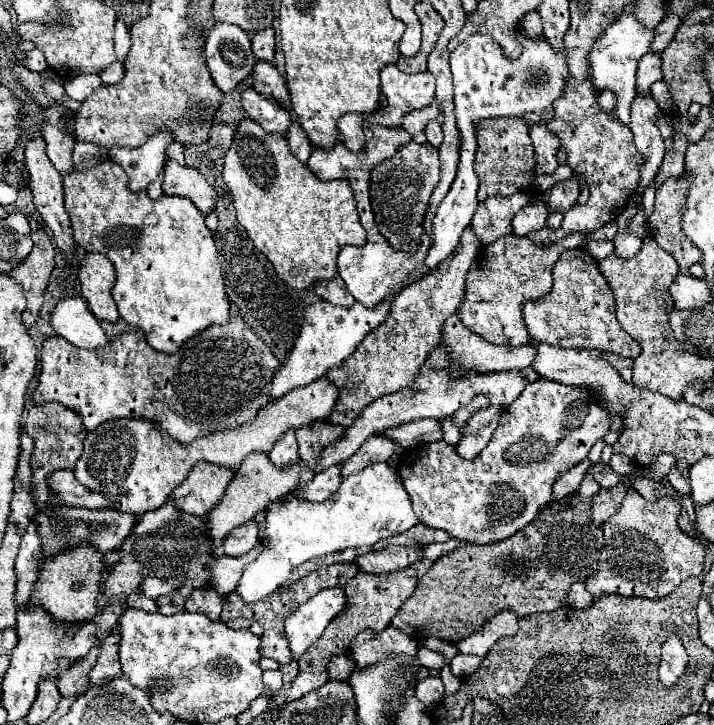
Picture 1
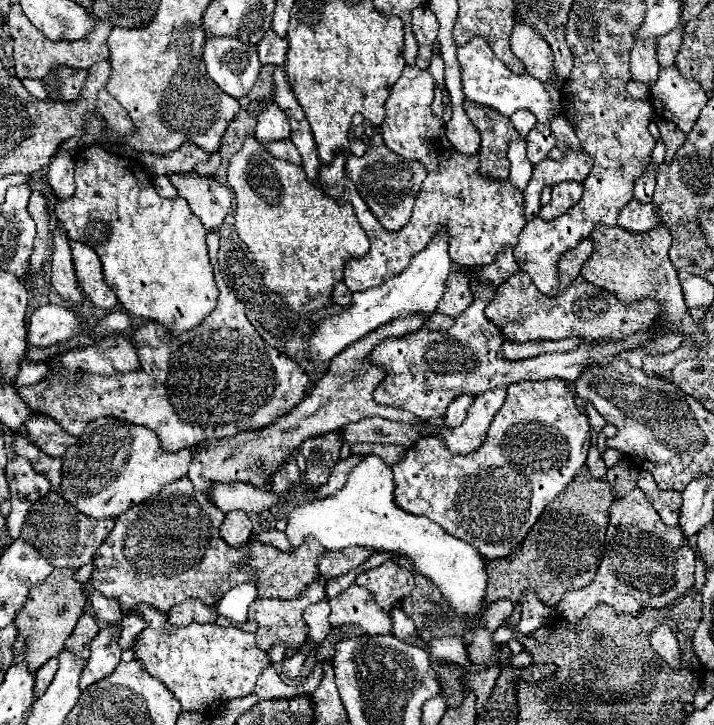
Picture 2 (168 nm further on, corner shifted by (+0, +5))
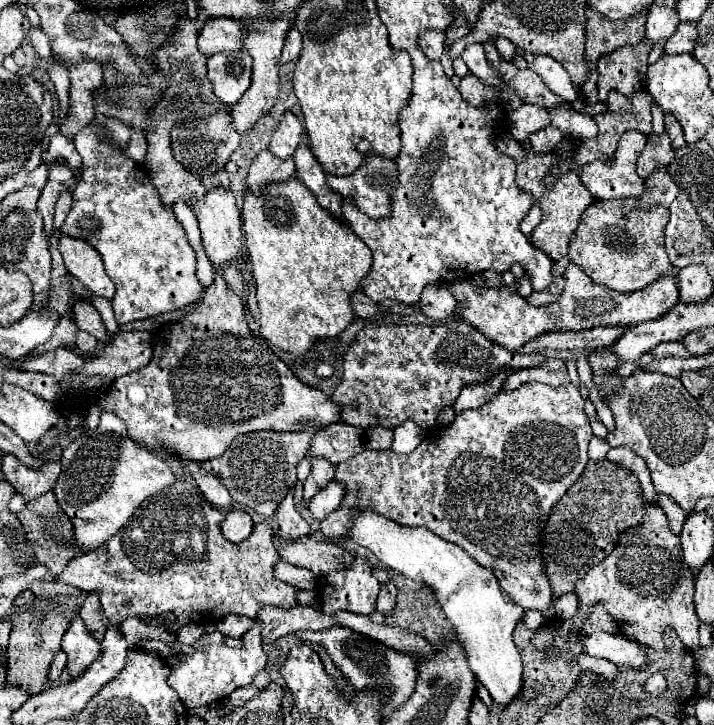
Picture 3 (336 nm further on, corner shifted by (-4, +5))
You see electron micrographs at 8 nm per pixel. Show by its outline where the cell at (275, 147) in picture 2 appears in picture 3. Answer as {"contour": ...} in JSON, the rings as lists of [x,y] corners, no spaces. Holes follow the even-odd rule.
{"contour":[[[268,149],[258,153],[258,157],[252,161],[250,171],[246,175],[246,191],[252,195],[260,195],[264,187],[280,181],[288,181],[294,175],[294,159],[276,159]]]}

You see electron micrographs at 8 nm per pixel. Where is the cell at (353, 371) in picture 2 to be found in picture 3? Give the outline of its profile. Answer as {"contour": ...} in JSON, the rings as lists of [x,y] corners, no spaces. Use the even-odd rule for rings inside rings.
{"contour":[[[264,430],[246,433],[236,437],[224,455],[206,461],[202,467],[222,481],[234,503],[246,505],[264,517],[274,517],[276,507],[297,482],[296,465],[304,457],[304,451],[308,451],[308,439],[312,435],[316,435],[316,431],[294,433]]]}

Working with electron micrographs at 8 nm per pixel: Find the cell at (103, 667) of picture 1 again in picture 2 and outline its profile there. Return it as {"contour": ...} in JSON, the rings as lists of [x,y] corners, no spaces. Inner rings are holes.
{"contour":[[[120,625],[104,627],[100,631],[100,635],[96,635],[96,639],[90,643],[92,655],[90,655],[86,667],[82,669],[82,675],[80,675],[82,689],[108,677],[116,669],[116,665],[120,663],[120,647],[118,647],[120,631],[122,631]]]}

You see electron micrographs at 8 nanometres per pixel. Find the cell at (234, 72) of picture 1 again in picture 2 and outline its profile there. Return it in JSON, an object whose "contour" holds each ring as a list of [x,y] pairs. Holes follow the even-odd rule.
{"contour":[[[210,37],[204,43],[204,63],[210,79],[234,99],[250,91],[258,73],[260,61],[254,47],[246,47],[236,37]]]}

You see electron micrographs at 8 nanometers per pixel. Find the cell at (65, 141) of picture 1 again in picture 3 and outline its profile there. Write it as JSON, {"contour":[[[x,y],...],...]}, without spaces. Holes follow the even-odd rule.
{"contour":[[[66,191],[64,195],[60,195],[60,199],[58,199],[58,203],[56,203],[56,213],[54,213],[54,237],[60,237],[60,227],[62,227],[64,219],[66,219],[66,215],[68,215],[70,207],[72,207],[72,193]]]}

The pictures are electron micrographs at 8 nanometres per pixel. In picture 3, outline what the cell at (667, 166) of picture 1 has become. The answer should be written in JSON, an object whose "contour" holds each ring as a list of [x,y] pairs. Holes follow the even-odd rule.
{"contour":[[[666,113],[664,123],[666,123],[666,129],[668,129],[668,133],[670,133],[672,147],[674,147],[674,149],[684,147],[684,145],[686,145],[686,141],[684,141],[684,133],[682,133],[682,127],[680,127],[680,123],[676,121],[676,117],[674,117],[672,113]]]}

